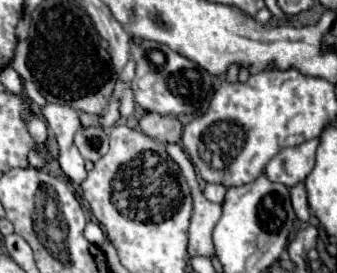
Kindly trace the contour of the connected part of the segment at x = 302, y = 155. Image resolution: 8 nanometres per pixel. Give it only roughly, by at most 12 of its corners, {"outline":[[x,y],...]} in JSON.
{"outline":[[320,138],[280,150],[266,176],[288,188],[314,168]]}

